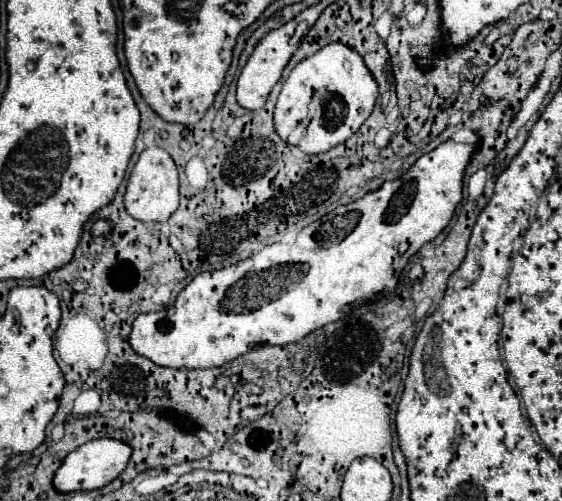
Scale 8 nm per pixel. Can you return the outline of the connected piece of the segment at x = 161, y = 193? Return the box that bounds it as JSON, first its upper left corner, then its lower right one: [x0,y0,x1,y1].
[124,146,178,222]

